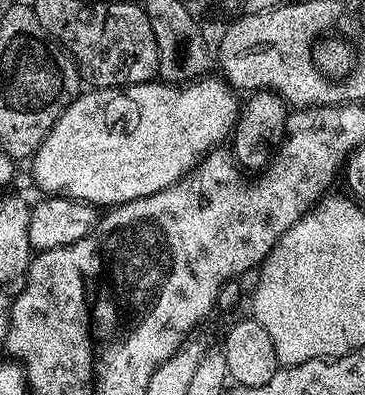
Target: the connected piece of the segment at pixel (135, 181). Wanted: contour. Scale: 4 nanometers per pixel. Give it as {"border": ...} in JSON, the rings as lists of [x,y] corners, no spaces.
{"border":[[[213,77],[182,86],[154,80],[124,88],[89,88],[78,94],[31,159],[38,188],[49,196],[64,195],[97,208],[112,208],[175,184],[233,133],[239,102],[233,99],[234,91],[220,77]]]}

